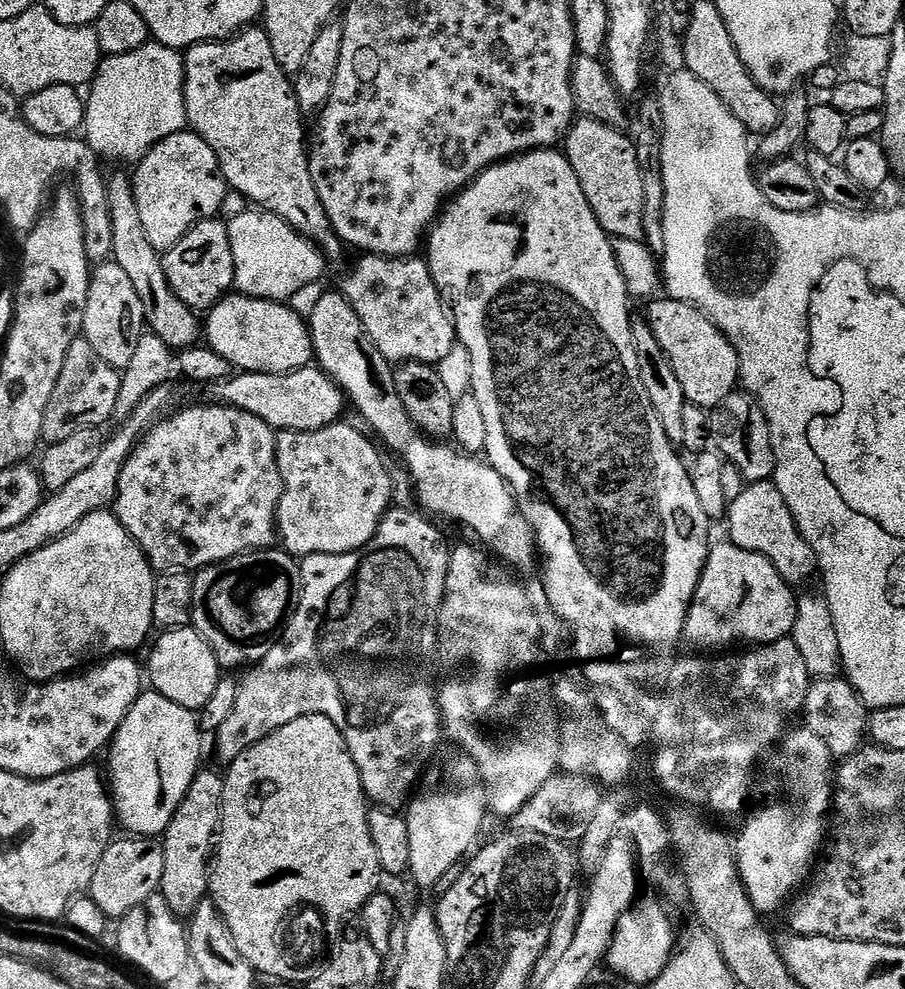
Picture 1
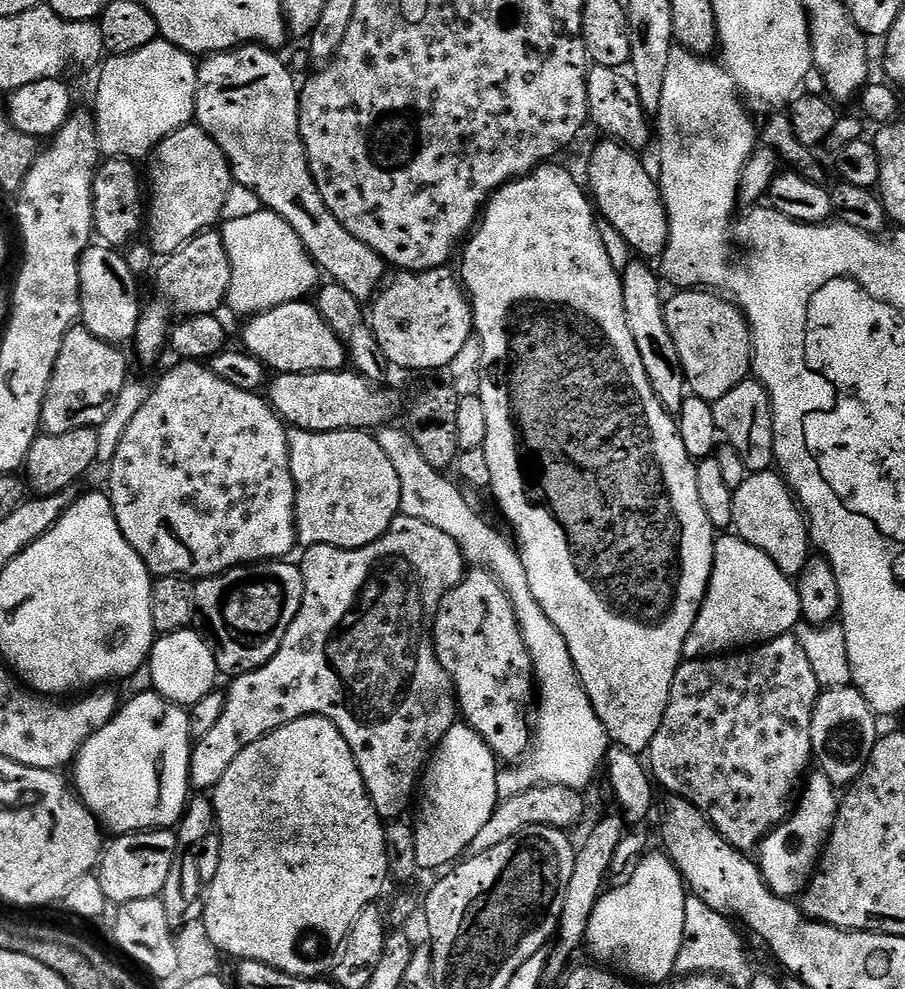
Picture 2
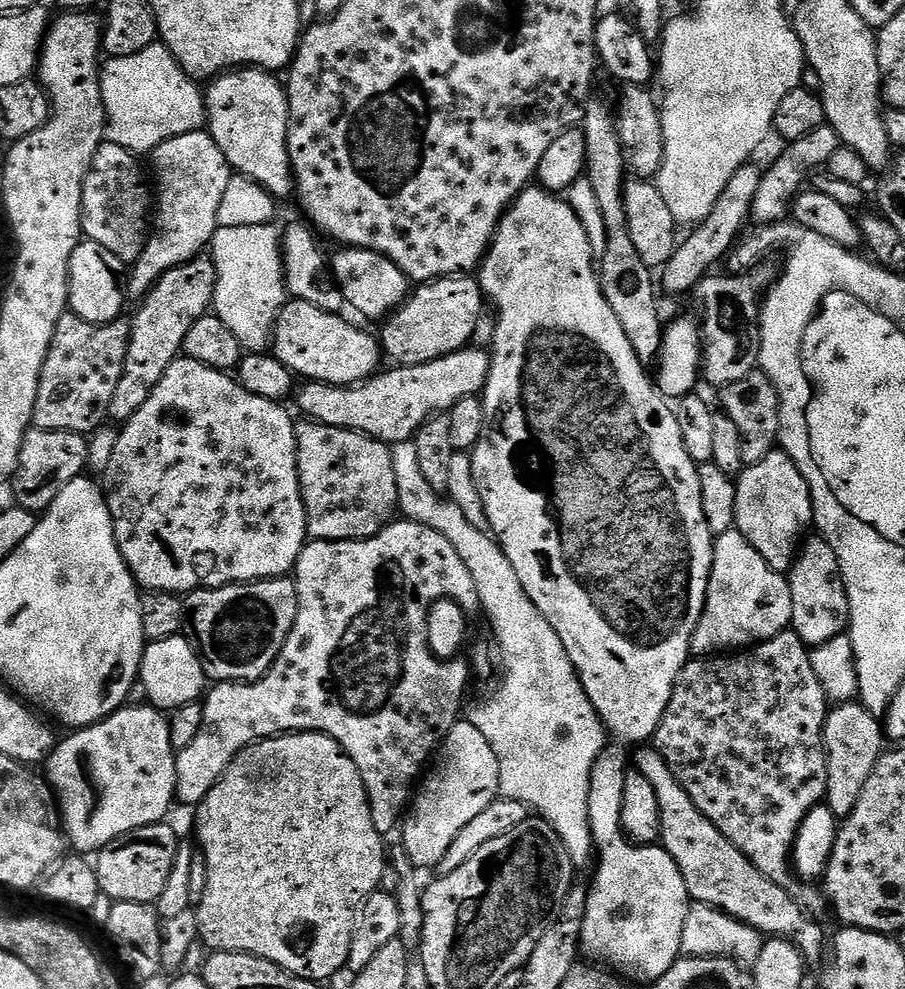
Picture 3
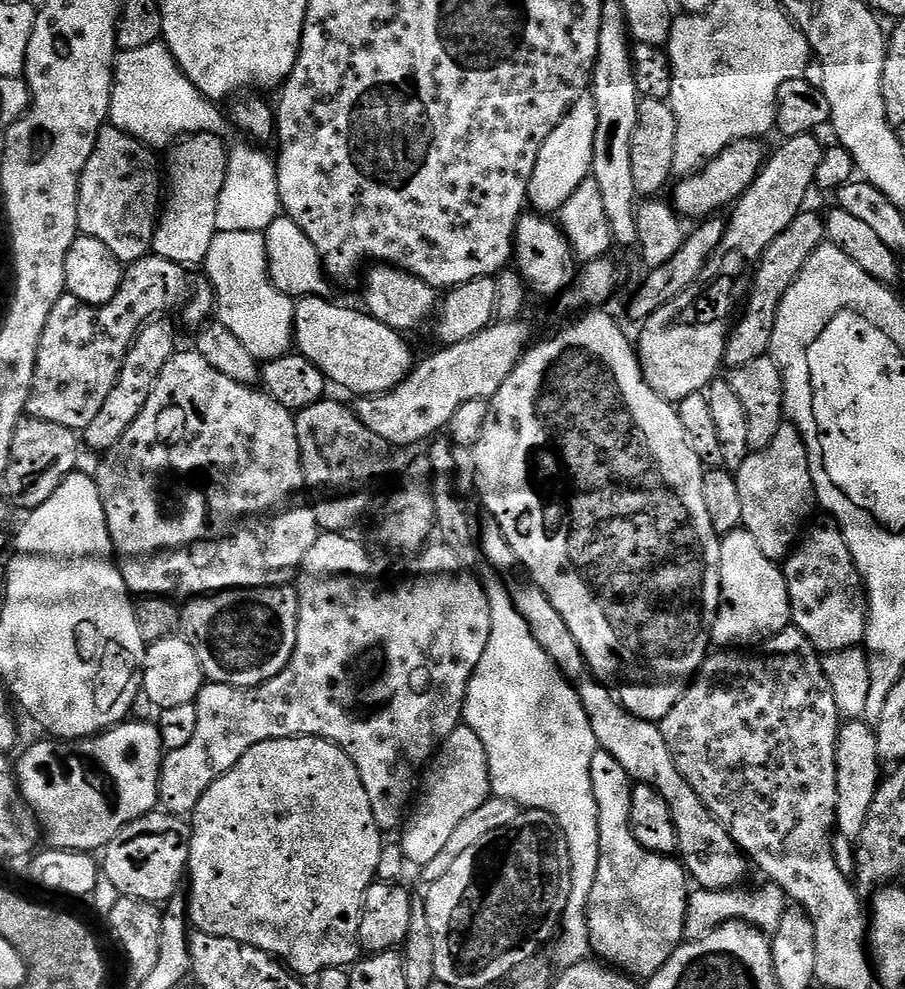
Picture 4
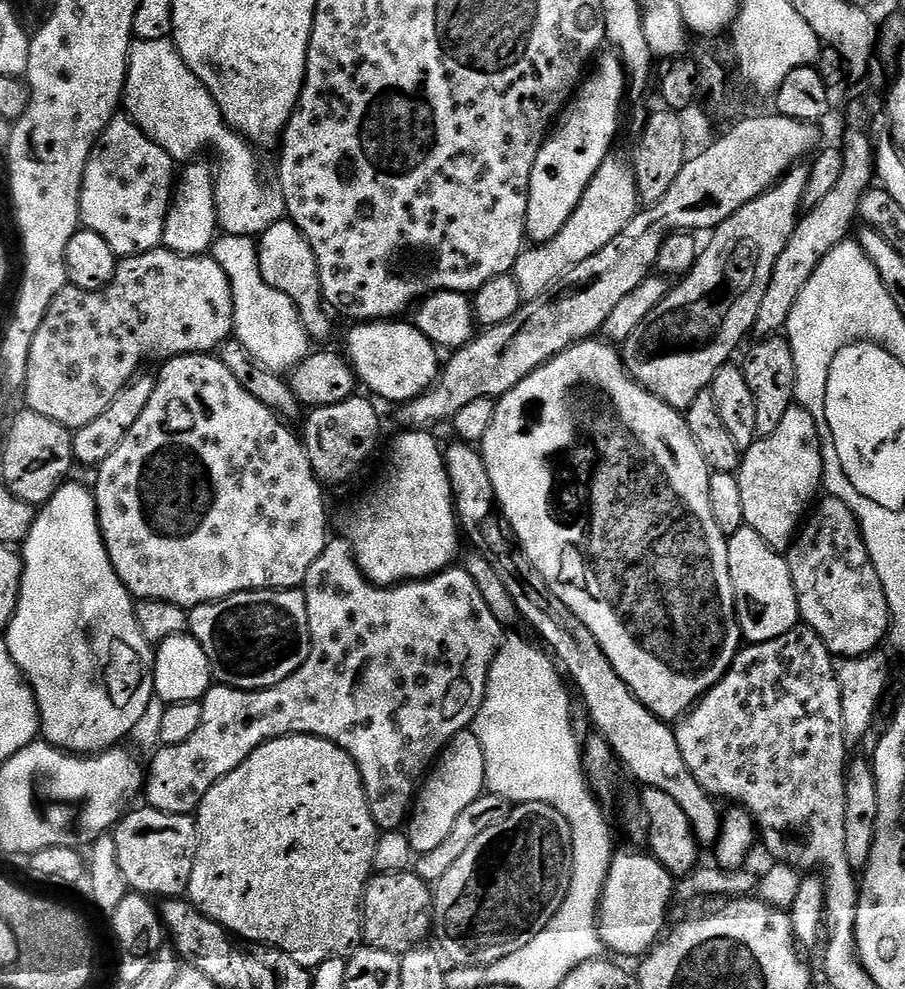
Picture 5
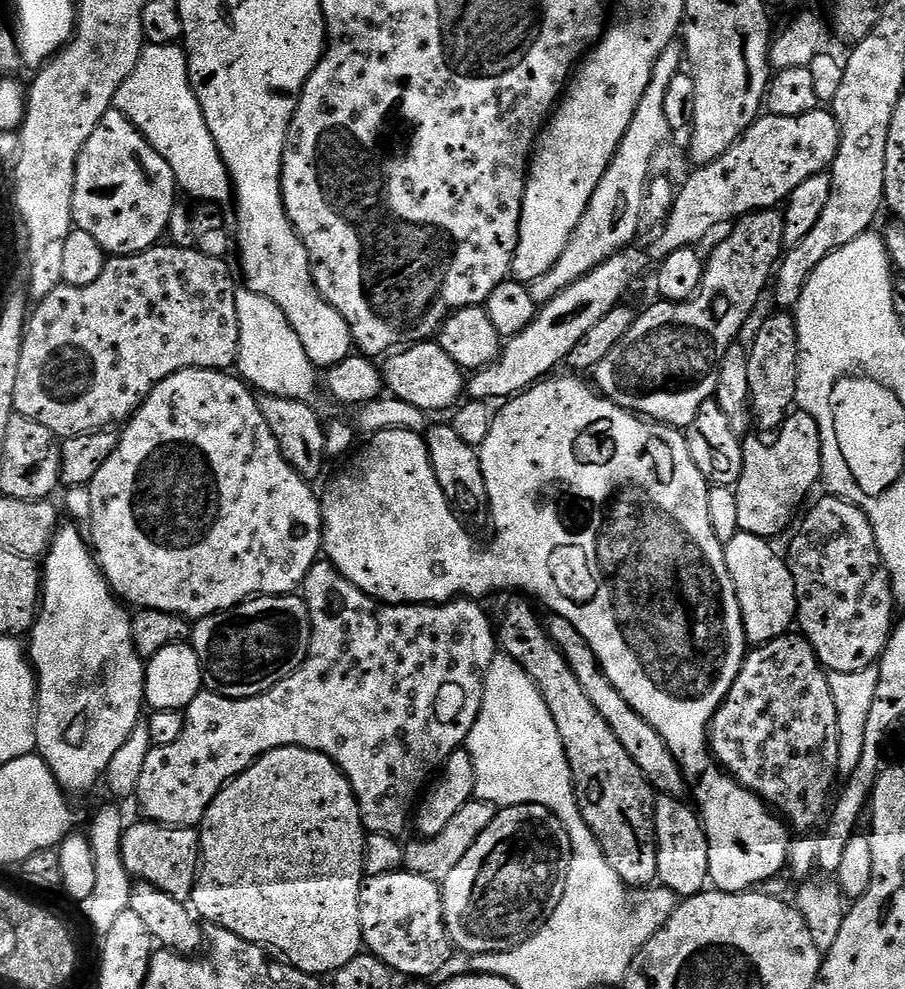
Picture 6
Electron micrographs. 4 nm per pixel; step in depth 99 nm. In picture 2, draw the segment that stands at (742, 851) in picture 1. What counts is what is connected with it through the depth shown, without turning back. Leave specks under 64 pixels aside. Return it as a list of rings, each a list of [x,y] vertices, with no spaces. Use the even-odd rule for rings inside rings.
[[[813,771],[807,777],[794,807],[789,811],[788,819],[783,820],[760,843],[758,849],[758,867],[775,896],[796,898],[811,884],[812,873],[820,862],[820,855],[824,853],[824,846],[828,843],[828,836],[836,821],[837,807],[837,785],[832,784],[824,772]]]

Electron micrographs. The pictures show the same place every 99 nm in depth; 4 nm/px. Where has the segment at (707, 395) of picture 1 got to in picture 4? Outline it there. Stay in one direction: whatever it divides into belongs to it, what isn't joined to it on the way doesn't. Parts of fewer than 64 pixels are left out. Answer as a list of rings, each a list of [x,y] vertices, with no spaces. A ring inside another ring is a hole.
[[[801,211],[800,215],[794,218],[794,222],[790,222],[790,226],[786,226],[786,230],[782,230],[782,234],[774,238],[774,242],[770,242],[766,254],[762,254],[752,278],[752,291],[748,293],[742,308],[742,315],[733,323],[728,333],[724,364],[729,369],[741,368],[746,366],[746,362],[754,362],[769,355],[782,298],[786,298],[790,286],[804,269],[808,259],[816,253],[821,244],[825,243],[821,213],[808,211]]]

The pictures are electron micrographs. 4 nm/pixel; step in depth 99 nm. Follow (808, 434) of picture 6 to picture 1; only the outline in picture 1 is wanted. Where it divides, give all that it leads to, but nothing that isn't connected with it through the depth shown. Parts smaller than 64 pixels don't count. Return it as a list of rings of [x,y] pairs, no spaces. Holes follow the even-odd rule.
[[[759,480],[757,484],[748,484],[742,494],[729,503],[726,521],[729,541],[742,550],[750,550],[769,560],[790,586],[804,584],[812,575],[817,575],[814,550],[810,550],[806,538],[802,538],[794,522],[794,514],[790,514],[790,506],[786,506],[786,498],[782,498],[775,483]]]

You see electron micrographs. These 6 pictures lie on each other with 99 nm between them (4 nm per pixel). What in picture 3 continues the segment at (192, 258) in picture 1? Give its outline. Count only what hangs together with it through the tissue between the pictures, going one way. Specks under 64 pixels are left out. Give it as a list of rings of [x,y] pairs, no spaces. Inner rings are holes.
[[[201,254],[182,266],[174,266],[174,270],[162,274],[162,278],[152,285],[146,299],[137,307],[141,308],[137,310],[136,317],[131,317],[130,320],[132,333],[126,350],[126,362],[122,366],[122,378],[118,378],[114,398],[110,398],[108,415],[113,421],[116,419],[120,420],[119,422],[127,422],[130,418],[134,418],[134,414],[138,414],[138,410],[142,410],[142,406],[146,406],[146,398],[154,394],[154,386],[162,382],[162,374],[166,374],[166,370],[170,370],[170,366],[181,355],[190,326],[194,326],[198,318],[209,315],[212,299],[215,297],[215,284],[215,262],[211,255]]]

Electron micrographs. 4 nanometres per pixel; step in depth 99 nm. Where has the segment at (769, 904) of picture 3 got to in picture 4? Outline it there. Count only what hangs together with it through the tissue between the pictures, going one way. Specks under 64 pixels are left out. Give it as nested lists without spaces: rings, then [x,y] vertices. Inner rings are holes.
[[[491,518],[485,521],[485,524],[481,528],[479,525],[478,528],[479,555],[488,563],[487,567],[491,571],[504,579],[506,590],[522,618],[526,618],[530,632],[534,634],[542,650],[546,650],[549,658],[556,663],[560,673],[576,689],[578,698],[586,710],[586,718],[590,718],[590,730],[594,730],[597,745],[612,754],[636,784],[650,786],[658,790],[662,798],[666,798],[666,806],[670,806],[674,830],[678,834],[678,860],[687,875],[693,881],[696,879],[701,889],[726,890],[743,885],[744,875],[747,874],[748,868],[750,869],[749,861],[740,851],[740,847],[734,843],[730,833],[713,818],[710,810],[706,810],[702,798],[694,794],[690,782],[682,778],[670,754],[670,746],[666,746],[666,738],[662,738],[659,723],[640,720],[627,712],[617,700],[615,691],[592,675],[574,634],[570,634],[570,626],[566,626],[562,614],[554,610],[550,598],[525,570],[518,554],[514,554],[514,546],[510,546],[506,534],[502,534],[499,522]]]

